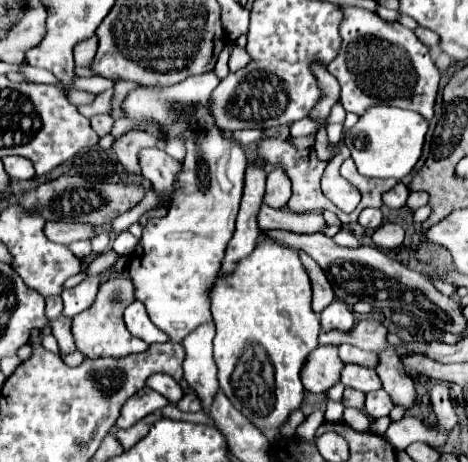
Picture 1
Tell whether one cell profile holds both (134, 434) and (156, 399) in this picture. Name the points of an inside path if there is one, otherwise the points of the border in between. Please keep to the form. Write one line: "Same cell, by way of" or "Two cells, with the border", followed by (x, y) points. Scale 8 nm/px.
Two cells, with the border (116, 429), (129, 429), (130, 427), (133, 427), (136, 423), (138, 423), (140, 419), (146, 418), (148, 415), (151, 415), (152, 413), (159, 412)

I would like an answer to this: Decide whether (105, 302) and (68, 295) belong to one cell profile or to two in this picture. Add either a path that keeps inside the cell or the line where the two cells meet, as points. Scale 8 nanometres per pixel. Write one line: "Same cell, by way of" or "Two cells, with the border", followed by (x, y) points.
Two cells, with the border (73, 318), (76, 315), (79, 315), (82, 311), (87, 311), (88, 307), (91, 307), (94, 304), (102, 279)

